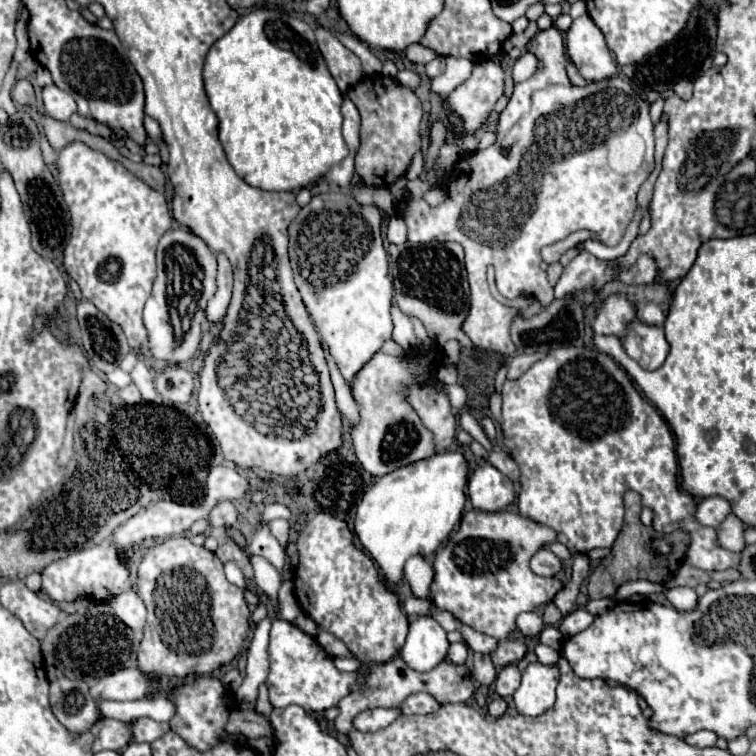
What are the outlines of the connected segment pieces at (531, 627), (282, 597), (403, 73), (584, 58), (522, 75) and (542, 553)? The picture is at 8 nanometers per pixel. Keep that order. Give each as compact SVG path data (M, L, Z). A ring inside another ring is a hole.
M536 611L520 613L520 617L518 617L516 625L518 625L518 629L520 629L526 637L534 637L534 635L538 635L538 633L544 629L542 617L540 617Z
M282 581L280 593L278 593L278 601L280 601L280 615L278 617L286 619L286 621L294 621L300 615L300 605L294 599L292 585L288 585L286 581Z
M405 69L398 72L396 80L403 86L416 90L420 85L420 77L413 70Z
M588 15L574 19L566 33L566 47L572 63L586 81L600 81L618 73L618 65L604 41L604 35Z
M526 51L522 57L518 57L518 61L516 61L514 69L512 69L514 81L516 81L516 83L518 83L518 81L524 81L524 79L528 79L534 71L536 71L536 57L534 57L534 53Z
M540 549L532 559L530 559L530 569L536 575L544 575L544 577L552 577L562 569L562 561L548 549Z

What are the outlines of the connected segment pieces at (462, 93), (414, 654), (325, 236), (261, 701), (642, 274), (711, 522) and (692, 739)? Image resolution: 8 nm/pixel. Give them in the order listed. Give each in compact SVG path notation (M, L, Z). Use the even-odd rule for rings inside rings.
M494 61L474 65L468 81L456 87L450 95L450 107L466 121L464 129L476 133L476 129L488 119L494 103L504 95L504 71Z
M418 617L410 621L410 631L404 647L400 649L402 659L416 671L430 671L448 657L446 631L434 617Z
M320 193L302 207L298 217L290 225L290 263L296 279L296 287L304 299L304 305L322 337L330 355L334 357L344 381L352 387L352 377L380 351L382 343L392 335L392 279L388 275L388 257L382 247L380 235L382 215L372 205L360 205L350 195Z
M262 685L260 687L260 693L258 693L258 701L256 701L256 707L254 707L260 715L266 715L268 717L268 713L274 709L272 705L270 705L270 701L268 701L268 689L266 689L266 685Z
M640 255L636 263L624 267L618 273L618 279L624 283L652 283L656 279L656 259L652 255Z
M706 497L696 507L698 523L706 527L718 527L730 513L730 503L724 497Z
M700 729L700 731L684 737L684 741L694 747L712 747L712 745L716 745L716 739L718 739L716 733L708 731L708 729Z

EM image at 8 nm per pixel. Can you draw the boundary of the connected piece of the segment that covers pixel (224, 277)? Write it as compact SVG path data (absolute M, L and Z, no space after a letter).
M218 255L218 277L216 277L218 289L214 297L208 301L206 307L206 319L210 323L220 323L226 315L230 297L232 297L232 265L226 259L226 255Z

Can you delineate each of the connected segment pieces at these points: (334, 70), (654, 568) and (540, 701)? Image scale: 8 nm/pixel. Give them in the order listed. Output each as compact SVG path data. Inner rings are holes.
M318 27L316 41L338 89L346 93L352 85L358 83L358 77L362 75L360 59L352 51L348 51L328 29Z
M626 491L624 493L624 507L626 507L626 515L624 515L624 527L614 543L614 549L612 553L600 561L600 565L594 569L594 573L590 575L590 583L588 583L588 593L592 599L600 599L600 597L612 597L616 593L616 587L624 581L630 581L630 579L648 579L648 581L654 581L654 583L664 583L678 567L680 563L684 561L684 555L686 555L686 549L690 545L690 539L686 537L684 531L674 531L672 535L660 535L656 533L652 527L644 527L642 521L640 521L640 511L642 511L642 499L636 491ZM652 539L664 539L672 545L672 551L668 555L660 555L658 551L650 549L648 543Z
M530 663L522 673L522 685L514 693L514 703L522 715L540 715L556 701L560 671L556 665Z

